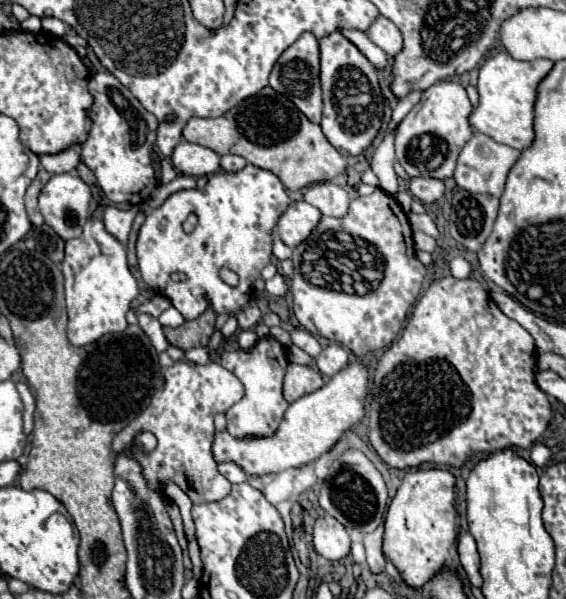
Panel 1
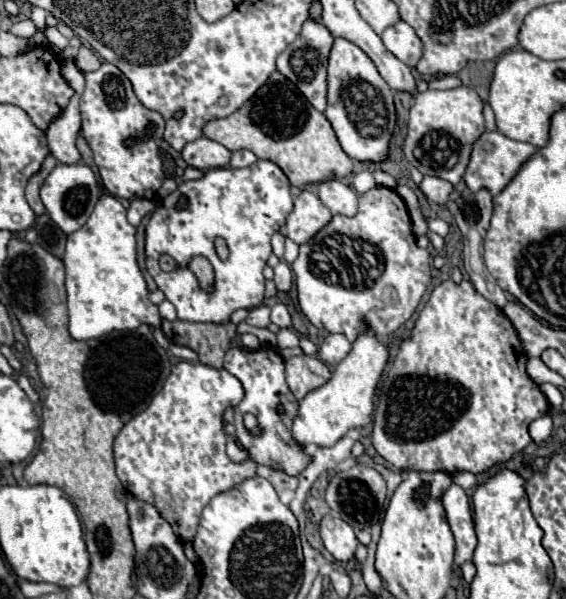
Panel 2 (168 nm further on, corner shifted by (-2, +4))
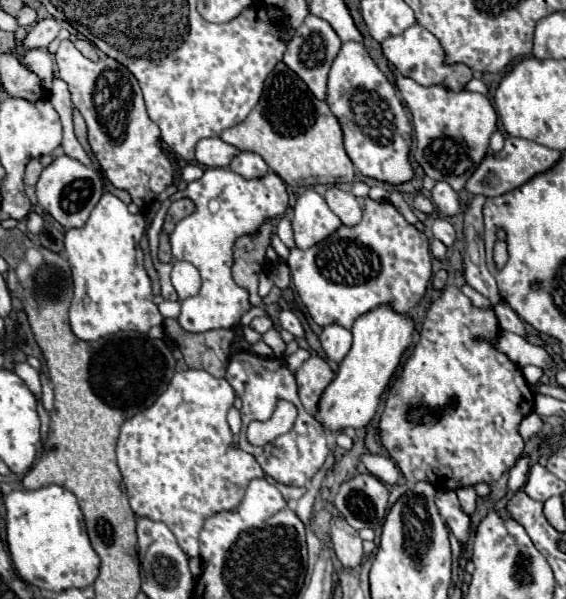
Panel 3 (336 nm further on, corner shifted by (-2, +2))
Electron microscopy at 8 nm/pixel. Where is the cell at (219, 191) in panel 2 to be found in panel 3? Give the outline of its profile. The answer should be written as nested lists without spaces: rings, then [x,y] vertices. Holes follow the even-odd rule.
[[[205,169],[201,179],[195,179],[187,185],[185,191],[175,193],[171,199],[167,199],[159,213],[155,215],[147,237],[151,247],[151,257],[157,267],[159,279],[161,279],[161,295],[163,299],[175,301],[177,293],[171,285],[169,273],[175,261],[189,261],[193,263],[201,273],[201,291],[195,297],[189,297],[181,305],[179,325],[187,331],[209,331],[209,329],[231,329],[239,323],[239,319],[249,311],[249,293],[239,287],[231,277],[233,267],[233,243],[241,235],[255,234],[266,219],[274,219],[287,209],[287,191],[285,183],[275,175],[273,171],[267,173],[263,179],[243,179],[241,175],[233,173],[231,169]],[[175,199],[191,199],[195,203],[195,211],[179,221],[175,225],[175,231],[171,233],[171,249],[173,257],[169,263],[161,263],[157,259],[157,241],[161,233],[161,225],[165,219],[165,211]]]

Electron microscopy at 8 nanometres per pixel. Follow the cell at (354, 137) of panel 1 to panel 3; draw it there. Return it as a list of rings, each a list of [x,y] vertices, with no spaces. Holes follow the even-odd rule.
[[[343,43],[329,71],[327,103],[343,127],[347,155],[365,177],[389,185],[401,185],[413,179],[415,173],[409,163],[413,133],[411,123],[405,115],[403,103],[399,101],[395,87],[369,57],[363,43]]]

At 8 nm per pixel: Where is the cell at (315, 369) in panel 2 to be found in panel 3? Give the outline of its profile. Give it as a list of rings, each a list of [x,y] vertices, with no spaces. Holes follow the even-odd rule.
[[[311,355],[301,369],[295,373],[297,387],[299,387],[299,397],[309,415],[317,415],[319,409],[319,399],[325,391],[325,387],[333,381],[333,371],[327,365],[325,359],[319,355]]]

